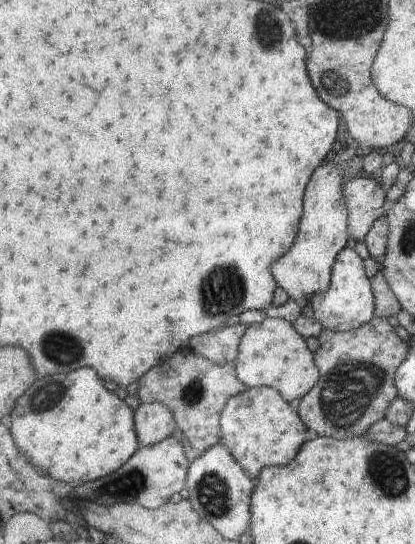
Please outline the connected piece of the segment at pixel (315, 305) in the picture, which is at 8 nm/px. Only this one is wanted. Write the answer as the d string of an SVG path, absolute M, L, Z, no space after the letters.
M348 246L338 253L330 272L330 285L322 292L317 292L308 301L312 318L323 328L331 331L344 332L361 324L366 324L374 316L374 299L369 281L365 277L363 260Z

